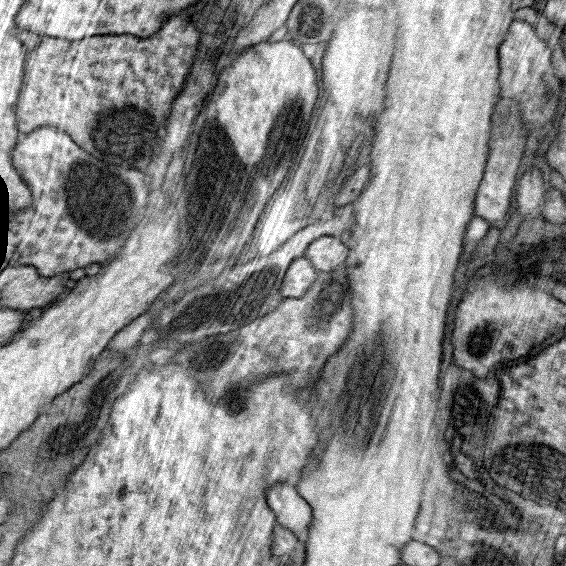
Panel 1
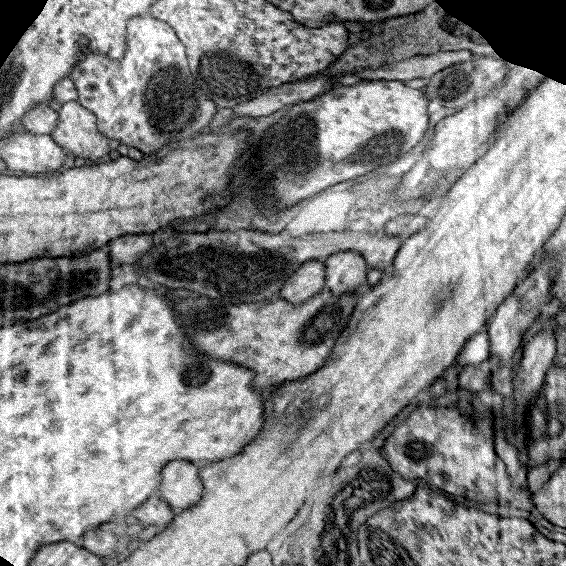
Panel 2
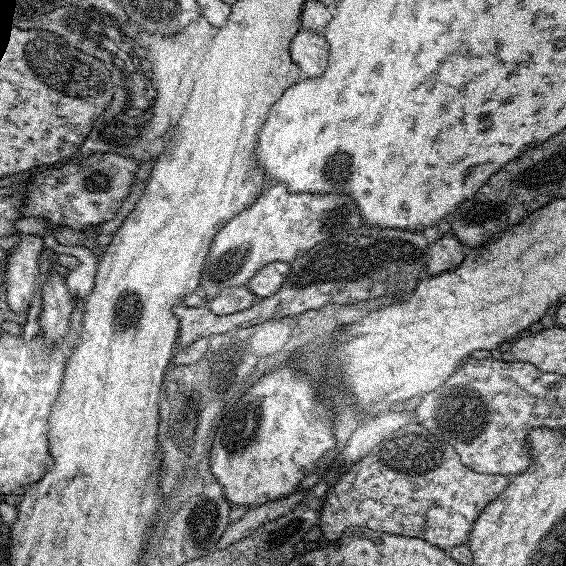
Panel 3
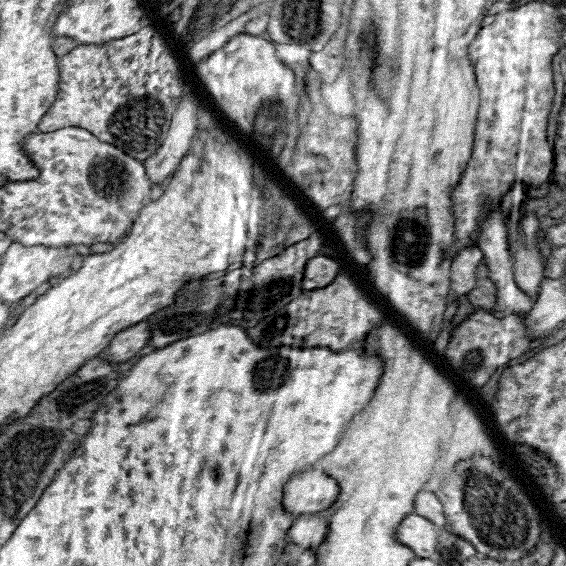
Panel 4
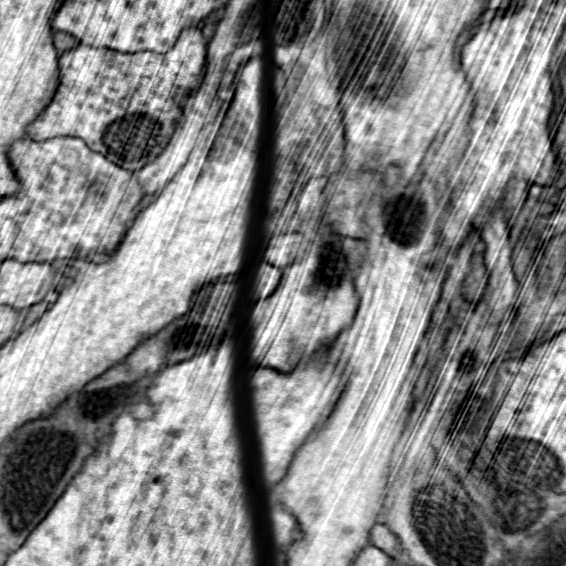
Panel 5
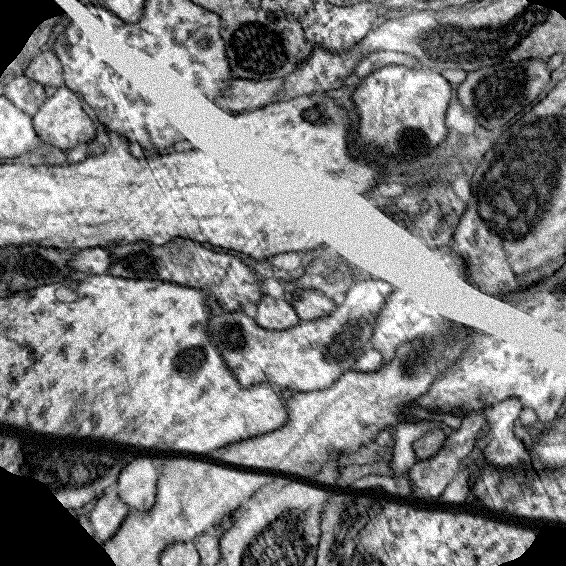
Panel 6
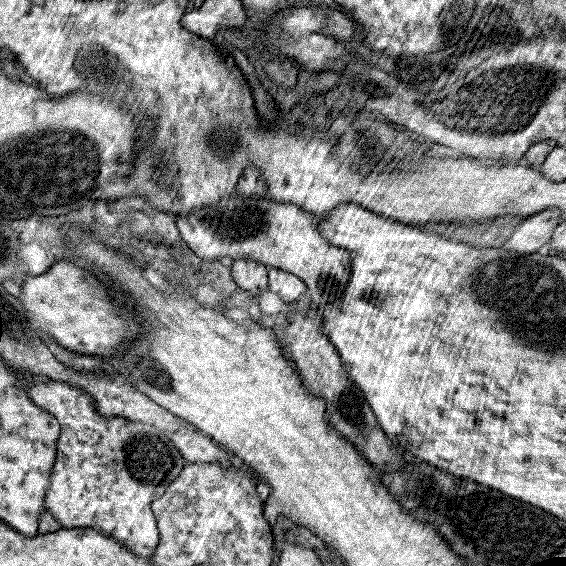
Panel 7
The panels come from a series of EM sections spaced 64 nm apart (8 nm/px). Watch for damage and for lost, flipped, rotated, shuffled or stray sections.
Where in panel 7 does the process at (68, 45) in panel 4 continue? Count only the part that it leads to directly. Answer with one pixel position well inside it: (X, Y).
(47, 523)

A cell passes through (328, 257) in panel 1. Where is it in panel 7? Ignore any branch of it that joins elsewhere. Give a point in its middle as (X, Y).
(253, 277)

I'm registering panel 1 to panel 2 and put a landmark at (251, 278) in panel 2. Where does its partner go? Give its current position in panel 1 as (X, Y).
(249, 300)

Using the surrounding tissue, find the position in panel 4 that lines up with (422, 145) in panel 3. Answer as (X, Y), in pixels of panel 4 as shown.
(173, 431)

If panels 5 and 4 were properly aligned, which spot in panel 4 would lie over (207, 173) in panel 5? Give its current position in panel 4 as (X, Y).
(206, 168)

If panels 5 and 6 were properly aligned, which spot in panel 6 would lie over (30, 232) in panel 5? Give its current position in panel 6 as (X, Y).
(105, 85)

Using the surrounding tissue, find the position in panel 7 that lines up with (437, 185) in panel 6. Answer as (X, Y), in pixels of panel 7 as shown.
(105, 240)

